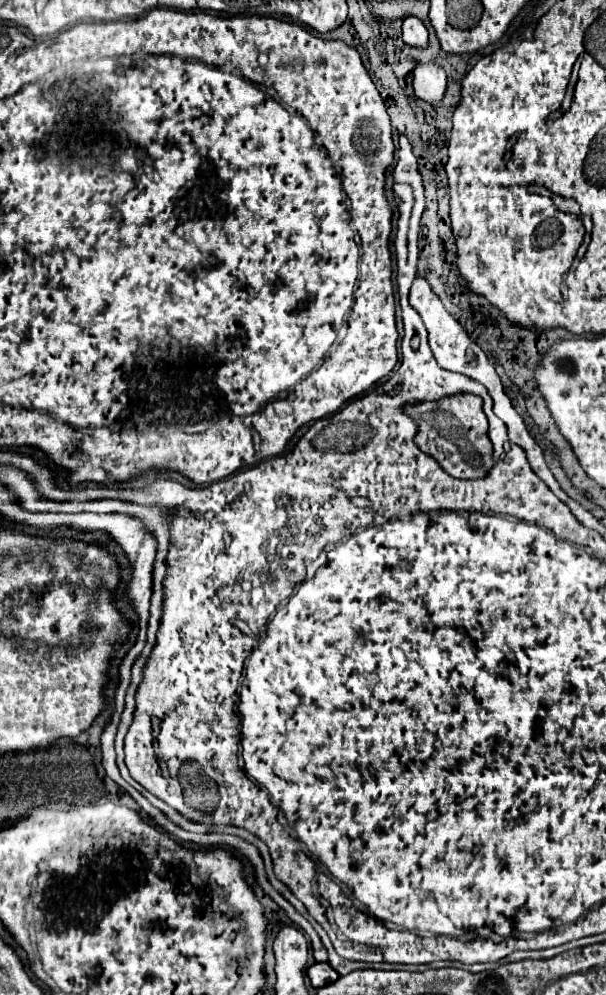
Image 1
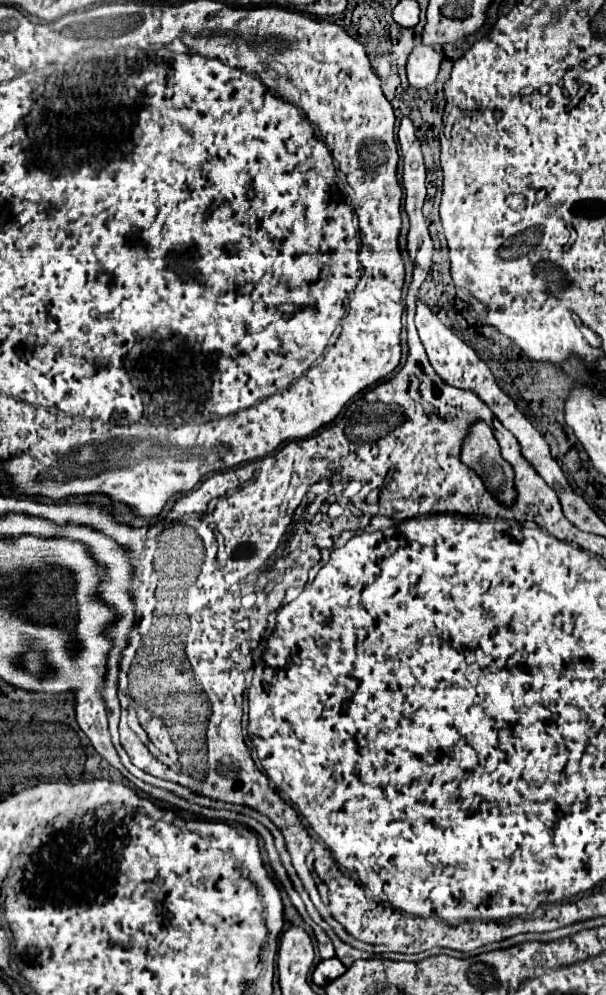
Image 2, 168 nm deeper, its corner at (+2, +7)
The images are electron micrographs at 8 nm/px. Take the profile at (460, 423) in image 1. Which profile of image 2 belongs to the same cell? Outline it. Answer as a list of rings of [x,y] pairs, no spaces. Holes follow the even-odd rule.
[[[476,420],[470,426],[470,432],[466,434],[466,440],[462,444],[462,454],[460,460],[470,466],[486,484],[486,488],[490,492],[498,492],[494,496],[498,496],[498,500],[502,500],[502,504],[512,504],[514,502],[514,476],[512,476],[512,468],[510,464],[500,456],[500,446],[490,430],[490,426],[484,420]]]

